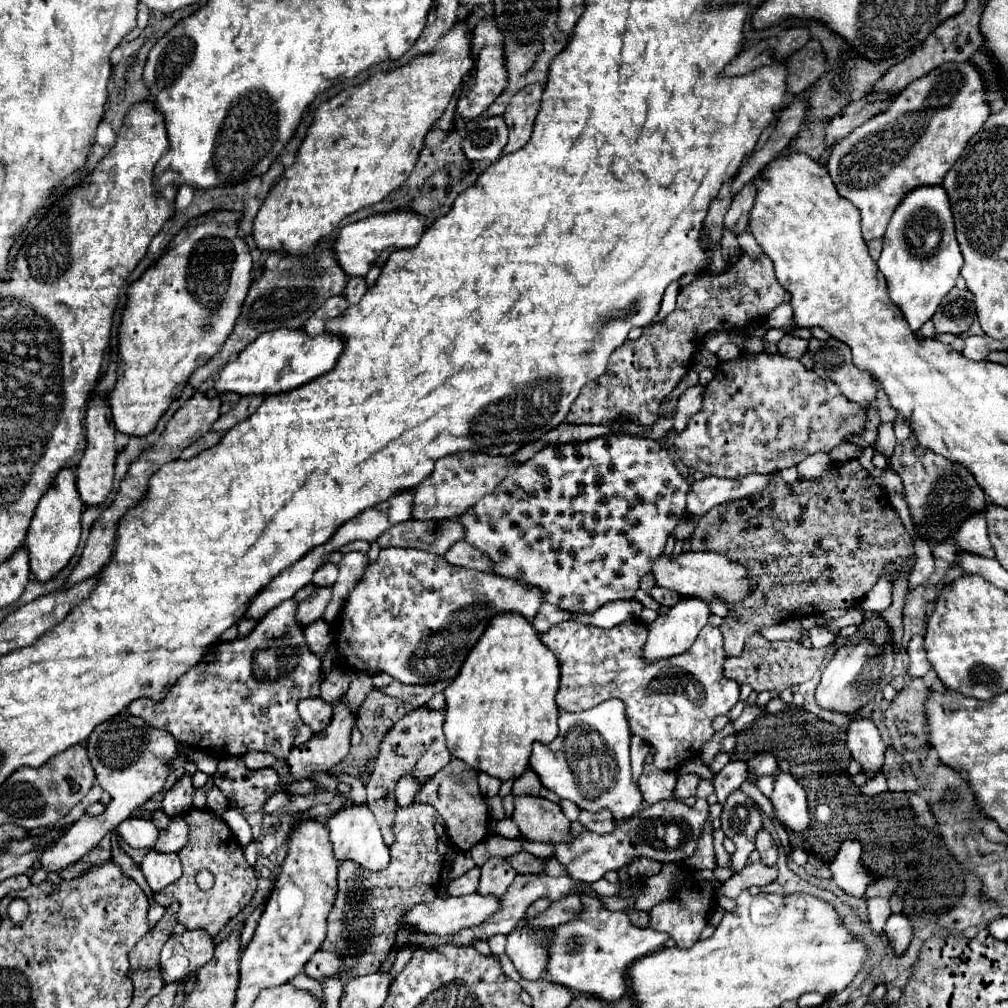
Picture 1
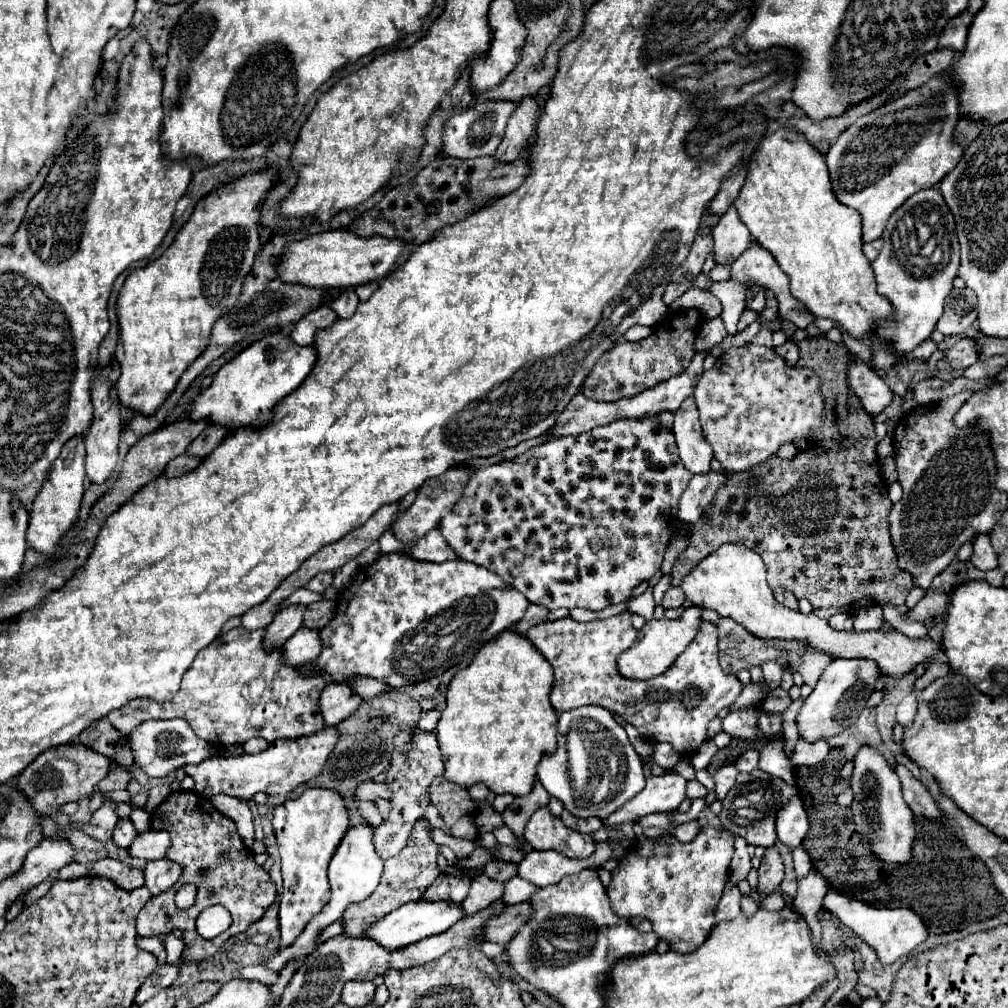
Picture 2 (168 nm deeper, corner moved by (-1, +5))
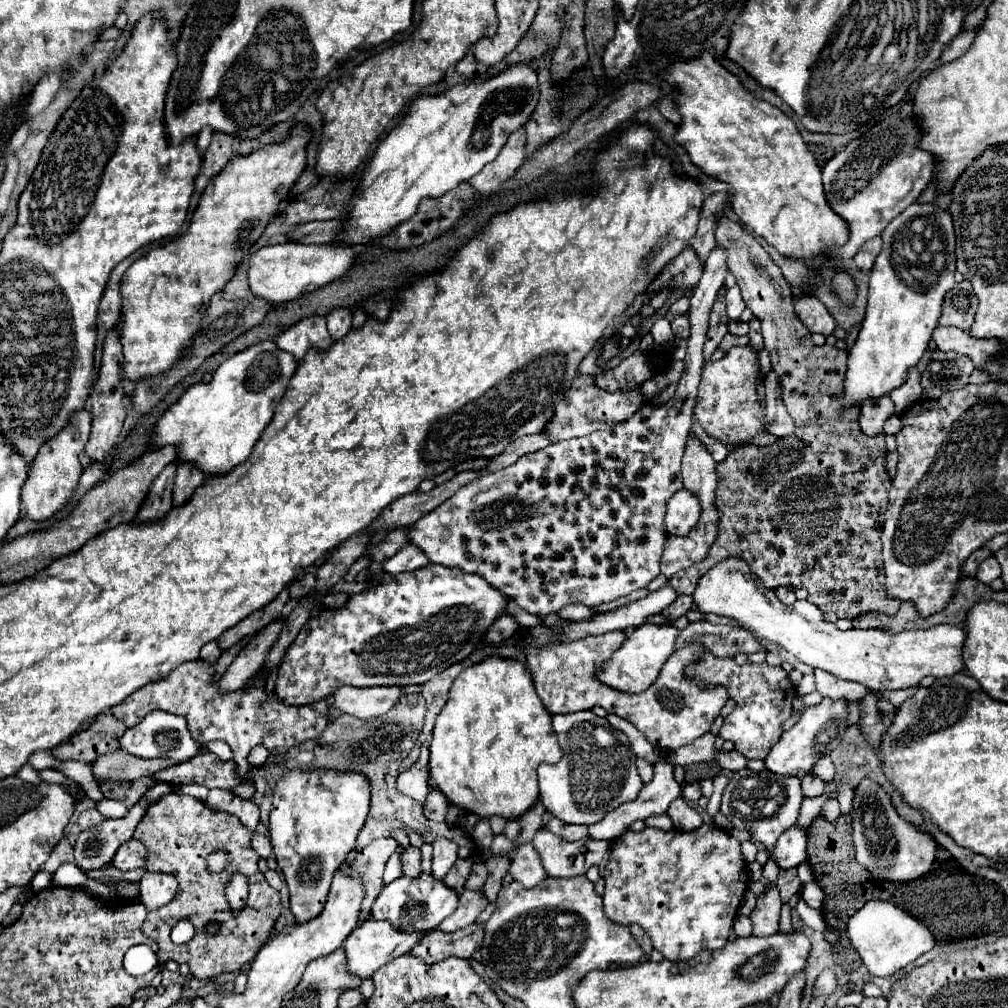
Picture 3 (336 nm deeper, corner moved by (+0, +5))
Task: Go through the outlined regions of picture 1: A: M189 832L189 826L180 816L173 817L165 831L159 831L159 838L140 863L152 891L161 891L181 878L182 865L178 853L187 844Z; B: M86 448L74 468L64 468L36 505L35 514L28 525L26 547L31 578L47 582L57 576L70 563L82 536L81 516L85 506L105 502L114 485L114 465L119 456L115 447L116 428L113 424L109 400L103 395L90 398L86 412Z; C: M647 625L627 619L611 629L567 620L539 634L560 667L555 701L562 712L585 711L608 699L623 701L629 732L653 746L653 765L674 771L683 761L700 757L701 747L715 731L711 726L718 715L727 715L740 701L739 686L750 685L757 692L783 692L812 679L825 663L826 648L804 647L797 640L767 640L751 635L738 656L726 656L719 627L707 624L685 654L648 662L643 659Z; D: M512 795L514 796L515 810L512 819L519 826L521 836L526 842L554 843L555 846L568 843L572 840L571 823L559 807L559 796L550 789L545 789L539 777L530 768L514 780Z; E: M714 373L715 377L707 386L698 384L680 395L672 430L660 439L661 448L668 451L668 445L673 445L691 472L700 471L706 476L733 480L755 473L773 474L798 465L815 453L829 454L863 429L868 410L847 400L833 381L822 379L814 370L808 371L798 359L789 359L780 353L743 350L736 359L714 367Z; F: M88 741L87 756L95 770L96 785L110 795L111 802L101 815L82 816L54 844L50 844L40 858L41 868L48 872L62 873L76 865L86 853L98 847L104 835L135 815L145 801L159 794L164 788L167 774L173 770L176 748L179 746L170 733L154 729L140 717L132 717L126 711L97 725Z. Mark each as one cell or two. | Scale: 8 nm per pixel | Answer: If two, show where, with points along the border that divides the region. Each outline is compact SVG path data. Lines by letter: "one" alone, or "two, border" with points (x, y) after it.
A: two, border (150, 850), (175, 852), (177, 854)
B: two, border (74, 468), (76, 489), (80, 499), (86, 505)
C: two, border (726, 656), (722, 662), (722, 672), (739, 685)
D: two, border (514, 797), (531, 794), (557, 803)
E: two, border (704, 387), (700, 409), (679, 433), (671, 430)
F: one

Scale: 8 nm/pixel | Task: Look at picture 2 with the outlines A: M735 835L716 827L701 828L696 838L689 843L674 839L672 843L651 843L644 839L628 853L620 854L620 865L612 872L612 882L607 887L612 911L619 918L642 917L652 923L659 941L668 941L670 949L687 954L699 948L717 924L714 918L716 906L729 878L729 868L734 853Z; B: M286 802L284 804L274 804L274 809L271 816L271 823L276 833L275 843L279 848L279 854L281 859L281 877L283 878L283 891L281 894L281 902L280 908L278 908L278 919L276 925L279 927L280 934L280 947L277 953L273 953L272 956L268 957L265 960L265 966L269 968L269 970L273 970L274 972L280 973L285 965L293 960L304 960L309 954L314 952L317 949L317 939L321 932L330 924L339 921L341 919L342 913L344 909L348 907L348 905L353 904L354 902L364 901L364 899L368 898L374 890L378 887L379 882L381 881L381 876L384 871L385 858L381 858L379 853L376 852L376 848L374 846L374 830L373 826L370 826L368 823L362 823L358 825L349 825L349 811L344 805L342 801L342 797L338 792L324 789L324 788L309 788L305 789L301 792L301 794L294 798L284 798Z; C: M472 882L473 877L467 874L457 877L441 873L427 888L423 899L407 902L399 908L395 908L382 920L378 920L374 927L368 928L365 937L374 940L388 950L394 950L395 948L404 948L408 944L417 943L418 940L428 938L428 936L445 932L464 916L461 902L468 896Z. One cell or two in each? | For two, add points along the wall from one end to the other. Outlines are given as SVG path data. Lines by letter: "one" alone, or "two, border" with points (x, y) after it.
A: one
B: two, border (349, 825), (336, 844), (326, 868), (330, 888), (329, 899), (294, 942), (279, 950)
C: two, border (423, 899), (448, 900), (460, 903)

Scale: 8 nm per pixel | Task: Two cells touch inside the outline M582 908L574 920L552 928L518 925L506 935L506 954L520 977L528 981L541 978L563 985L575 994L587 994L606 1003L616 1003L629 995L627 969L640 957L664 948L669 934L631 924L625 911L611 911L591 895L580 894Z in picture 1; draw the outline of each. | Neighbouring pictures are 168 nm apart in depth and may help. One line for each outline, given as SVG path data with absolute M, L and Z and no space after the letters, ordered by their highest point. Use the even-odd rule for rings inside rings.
M580 894L582 908L574 920L552 927L544 978L575 994L587 994L606 1003L629 995L627 969L640 957L664 948L669 934L631 924L625 911L611 911L591 895Z
M518 925L506 935L506 954L520 977L528 981L544 978L548 960L548 941L552 928L530 928Z

